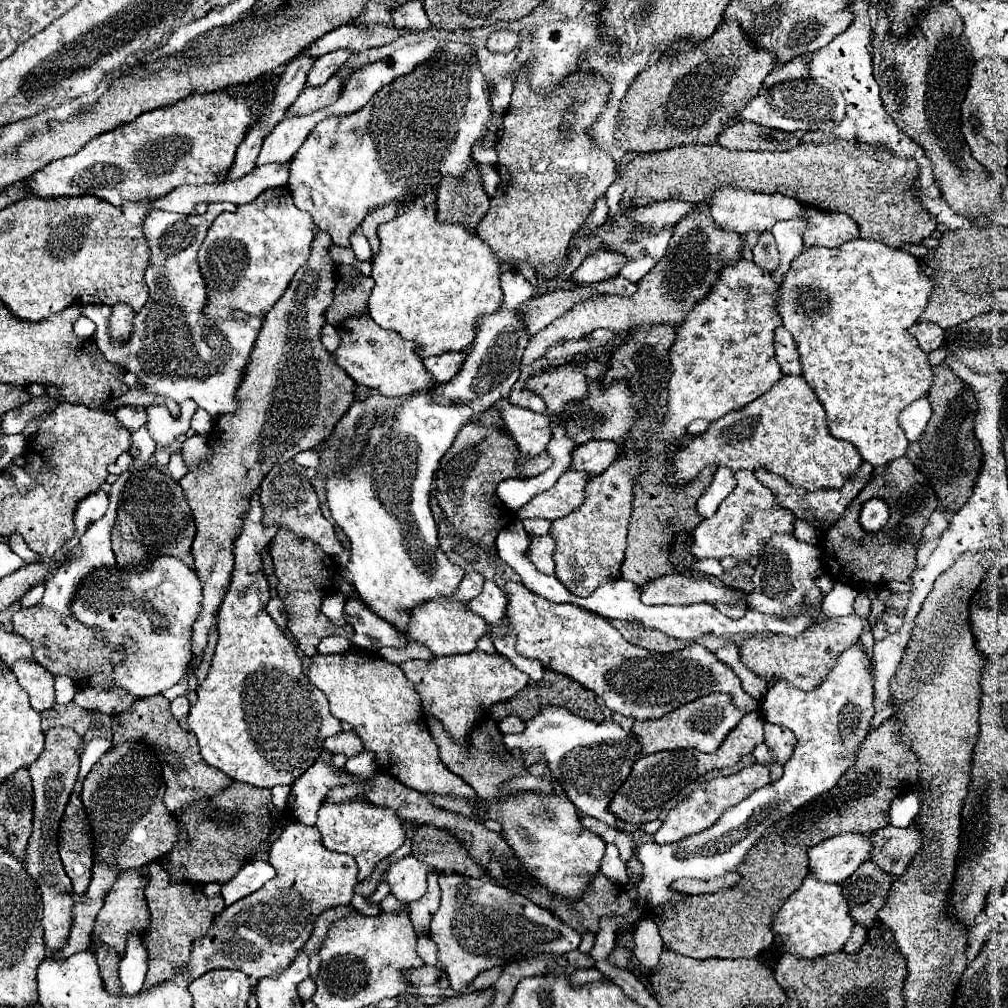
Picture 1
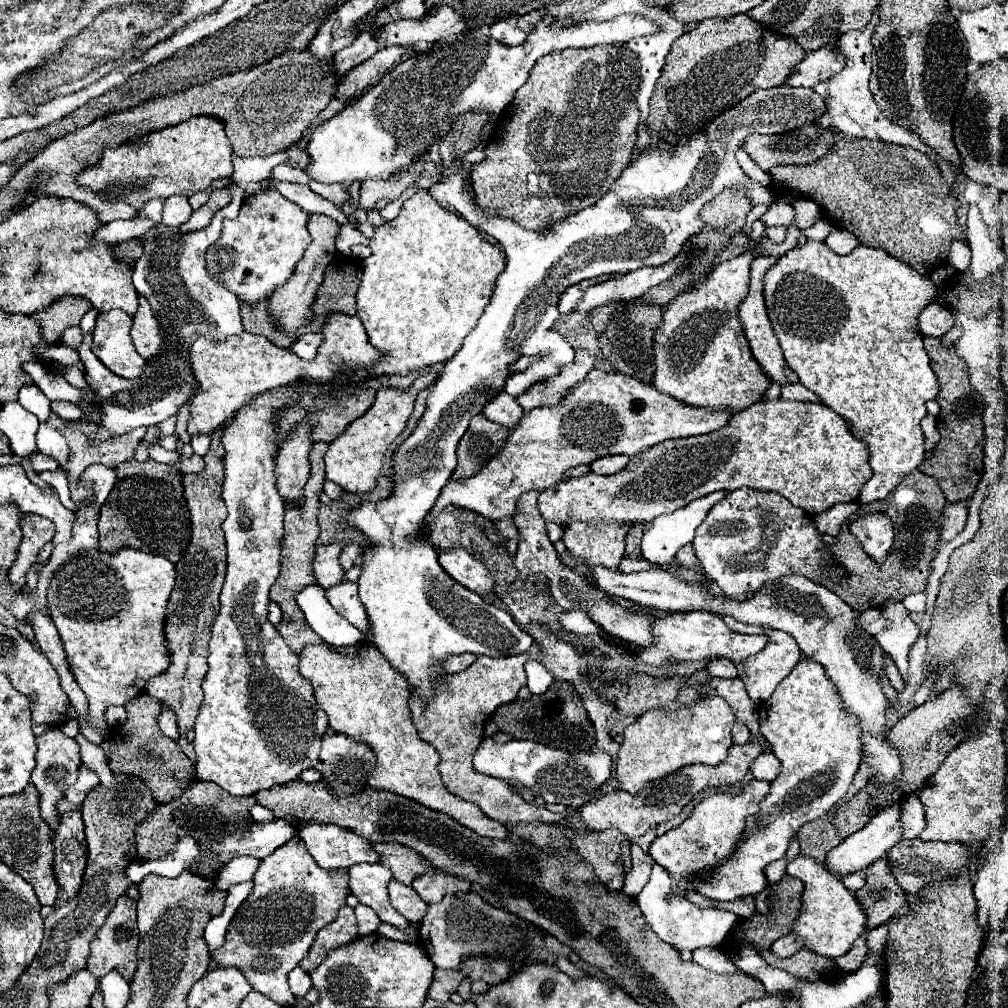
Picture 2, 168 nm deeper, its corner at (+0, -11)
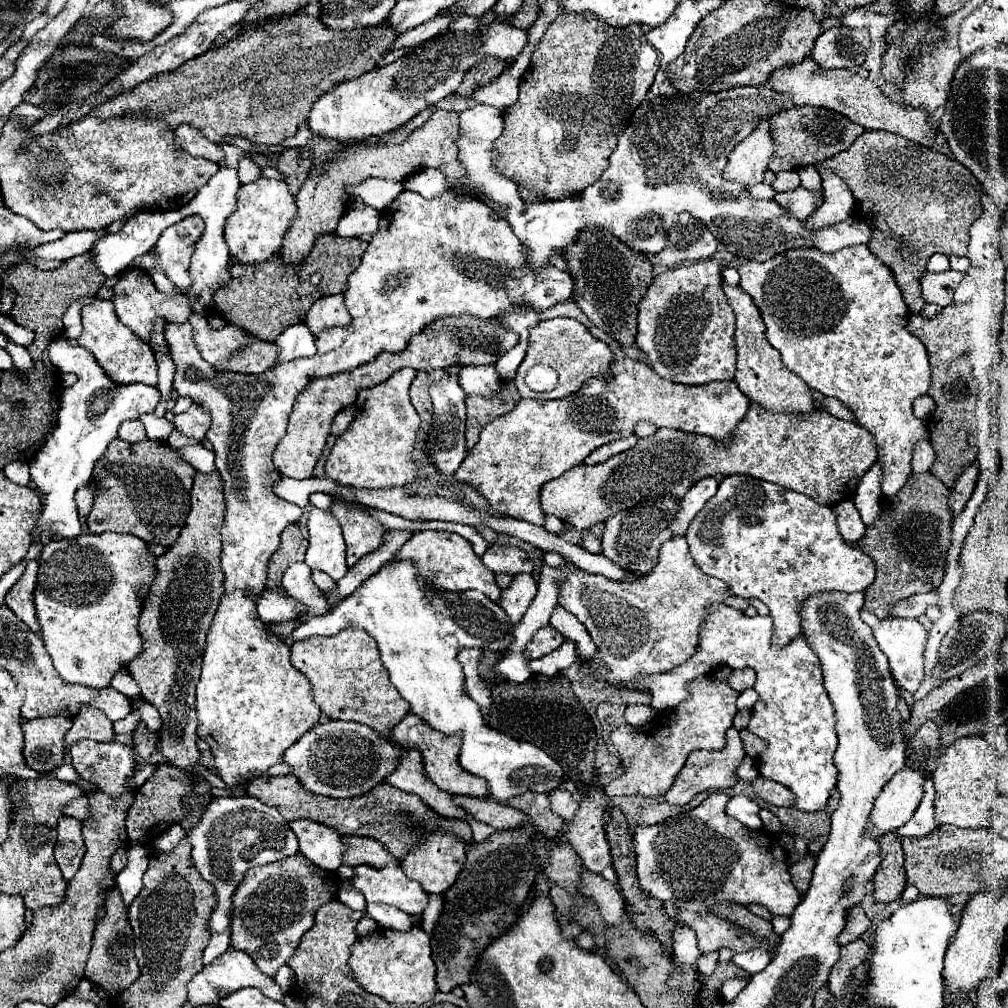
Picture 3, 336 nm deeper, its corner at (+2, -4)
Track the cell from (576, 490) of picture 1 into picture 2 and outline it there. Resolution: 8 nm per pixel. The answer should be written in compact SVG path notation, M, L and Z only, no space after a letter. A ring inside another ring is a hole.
M779 396L771 402L757 402L747 410L735 414L735 420L731 420L727 428L719 428L719 432L709 432L707 436L668 439L655 444L645 452L631 456L627 468L623 468L619 474L599 476L589 472L581 478L563 480L563 484L555 484L555 488L547 488L547 492L541 492L537 508L545 522L555 522L559 526L567 526L575 520L591 524L609 524L615 520L651 522L653 518L675 512L711 492L749 486L755 490L783 494L791 504L813 514L823 512L839 502L857 500L859 490L873 476L867 458L869 450L865 442L853 438L847 422L839 418L831 408L821 402L797 402Z

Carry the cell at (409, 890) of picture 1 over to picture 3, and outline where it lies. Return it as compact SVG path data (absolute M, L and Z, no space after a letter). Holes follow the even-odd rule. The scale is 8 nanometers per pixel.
M389 863L381 869L375 869L371 865L357 865L353 869L355 869L355 875L351 877L351 885L363 893L367 903L393 905L393 907L397 907L409 915L419 915L425 909L425 905L429 903L429 895L421 889L421 885L417 881L407 879L397 863Z

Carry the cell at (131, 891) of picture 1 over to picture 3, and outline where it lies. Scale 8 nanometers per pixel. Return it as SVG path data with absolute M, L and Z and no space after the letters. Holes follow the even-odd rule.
M113 887L107 893L105 917L95 927L95 933L93 933L93 947L89 951L89 959L85 965L85 979L89 979L93 985L109 993L109 1001L115 1001L115 997L123 989L127 989L137 977L139 977L139 967L137 967L137 959L133 953L133 931L127 921L127 913L125 913L119 889Z

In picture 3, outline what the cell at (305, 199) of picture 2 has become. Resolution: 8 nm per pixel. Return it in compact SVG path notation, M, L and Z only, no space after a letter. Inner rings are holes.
M241 157L237 171L239 171L239 183L241 183L241 185L251 183L251 181L255 181L255 179L261 177L261 175L259 175L261 167L257 167L249 157Z

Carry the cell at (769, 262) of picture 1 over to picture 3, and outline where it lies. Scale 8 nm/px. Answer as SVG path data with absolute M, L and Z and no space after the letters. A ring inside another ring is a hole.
M723 287L725 295L729 297L729 305L735 313L735 349L737 349L737 371L733 381L741 389L745 397L749 397L751 403L757 403L765 407L767 411L785 411L785 413L811 413L815 411L815 403L811 397L811 389L795 375L791 373L783 363L777 349L769 345L765 339L765 325L761 321L759 309L753 305L751 297L741 287Z

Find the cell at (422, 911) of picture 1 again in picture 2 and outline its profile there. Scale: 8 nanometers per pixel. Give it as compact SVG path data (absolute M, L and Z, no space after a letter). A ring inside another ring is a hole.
M437 870L435 874L419 876L413 880L411 886L415 888L415 892L421 896L425 904L437 904L446 894L468 892L471 888L471 884L465 882L463 878L457 878L443 870Z

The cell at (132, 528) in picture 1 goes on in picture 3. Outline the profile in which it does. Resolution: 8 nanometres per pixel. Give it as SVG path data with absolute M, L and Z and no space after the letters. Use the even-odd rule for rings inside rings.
M113 439L93 469L91 479L99 491L93 499L87 527L93 533L131 533L145 543L169 547L185 527L193 477L195 469L165 441L145 439L139 443L125 443Z

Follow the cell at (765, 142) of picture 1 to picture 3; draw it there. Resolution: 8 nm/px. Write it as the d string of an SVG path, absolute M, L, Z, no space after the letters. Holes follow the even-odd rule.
M791 107L771 117L771 135L775 137L775 151L769 163L773 173L789 171L805 165L815 165L819 161L831 159L833 155L845 151L861 133L863 125L849 121L841 113L833 113L825 107Z

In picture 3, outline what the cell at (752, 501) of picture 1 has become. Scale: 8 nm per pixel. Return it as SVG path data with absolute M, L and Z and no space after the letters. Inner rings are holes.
M729 475L725 477L721 483L719 483L719 489L717 493L711 497L711 501L705 503L705 507L701 509L701 513L697 513L697 517L693 519L693 525L689 525L689 533L685 535L687 537L687 543L689 543L689 549L691 549L691 555L695 557L695 563L711 577L717 577L721 581L725 581L729 585L729 591L737 597L743 597L743 599L759 599L763 601L767 607L769 607L769 615L774 621L774 633L772 644L776 648L781 648L787 641L791 641L793 637L799 635L801 631L801 603L815 595L815 593L821 593L821 591L841 591L841 593L855 593L855 591L863 591L867 589L867 585L873 583L875 579L875 565L873 565L873 559L869 555L865 555L861 549L857 547L851 547L843 541L839 529L837 529L837 521L835 521L835 513L829 505L819 505L817 501L813 501L811 497L807 495L801 495L801 493L795 493L795 491L789 491L781 485L775 485L775 483L767 483L767 481L761 481L761 479L755 479L755 477L749 477L749 475Z

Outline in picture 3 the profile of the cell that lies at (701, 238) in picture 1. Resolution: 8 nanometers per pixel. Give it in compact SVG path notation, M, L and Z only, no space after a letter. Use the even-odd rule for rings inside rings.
M763 119L753 133L749 133L739 145L729 153L729 163L725 167L725 179L739 181L751 187L763 179L767 165L773 155L773 137L769 119Z

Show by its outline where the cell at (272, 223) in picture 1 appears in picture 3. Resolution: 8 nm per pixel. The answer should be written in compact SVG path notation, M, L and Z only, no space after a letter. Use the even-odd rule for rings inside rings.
M257 179L253 183L241 185L237 193L237 211L227 219L225 241L229 245L231 257L241 263L263 263L283 245L283 235L287 233L291 221L297 215L295 197L289 193L287 183L279 179Z

